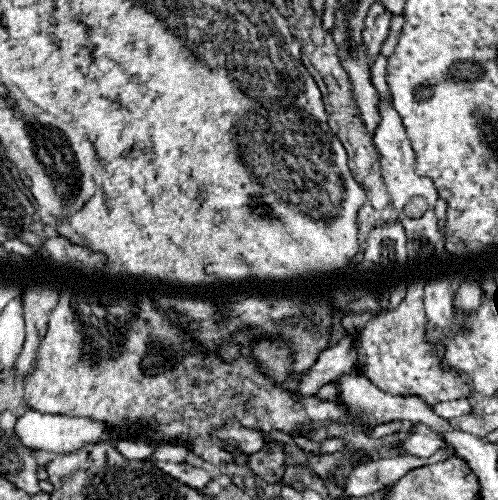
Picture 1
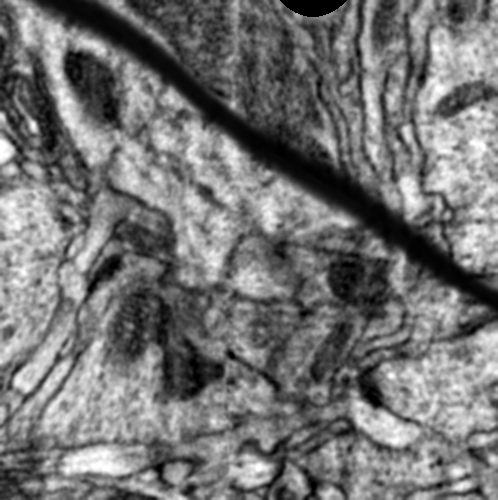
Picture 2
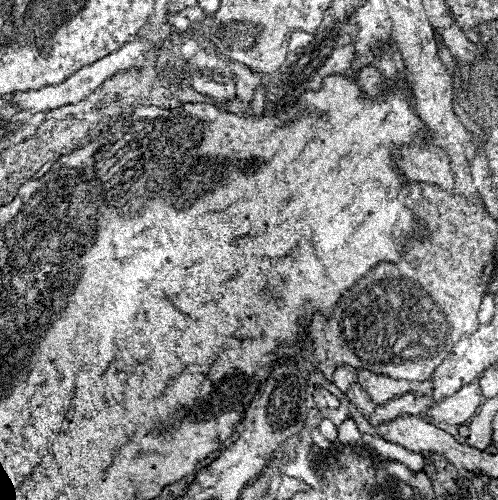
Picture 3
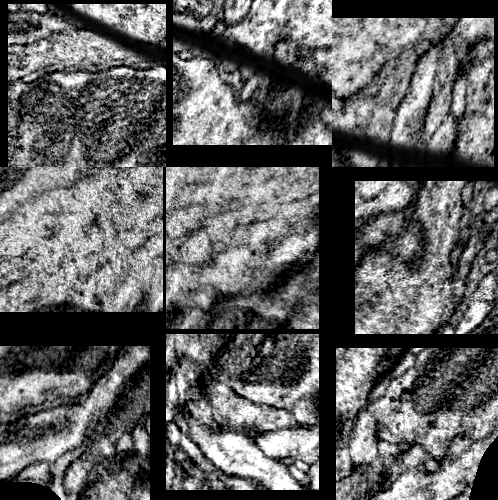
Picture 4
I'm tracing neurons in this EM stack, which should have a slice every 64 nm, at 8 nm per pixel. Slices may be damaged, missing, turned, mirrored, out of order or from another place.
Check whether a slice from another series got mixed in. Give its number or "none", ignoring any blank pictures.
none

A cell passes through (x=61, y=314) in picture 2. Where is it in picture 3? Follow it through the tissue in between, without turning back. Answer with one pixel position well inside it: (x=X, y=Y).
(x=457, y=408)

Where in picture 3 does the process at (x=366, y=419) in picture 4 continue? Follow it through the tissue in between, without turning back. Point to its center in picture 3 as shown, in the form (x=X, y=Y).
(x=493, y=379)

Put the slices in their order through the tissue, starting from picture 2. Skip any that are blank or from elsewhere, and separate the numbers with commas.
2, 1, 4, 3

